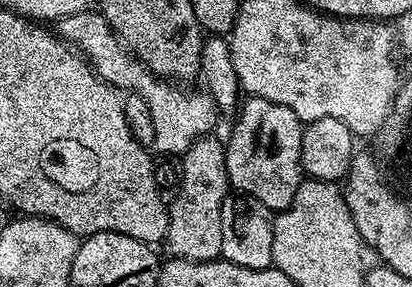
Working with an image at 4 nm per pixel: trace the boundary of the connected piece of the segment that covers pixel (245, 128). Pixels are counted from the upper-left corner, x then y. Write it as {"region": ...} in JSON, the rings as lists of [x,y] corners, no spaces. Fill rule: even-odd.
{"region":[[[259,96],[247,97],[239,107],[238,121],[230,132],[230,140],[226,146],[226,173],[230,179],[230,187],[235,193],[251,196],[271,210],[289,208],[292,198],[296,198],[296,190],[301,186],[304,173],[302,171],[302,129],[304,121],[292,113],[288,107]]]}

